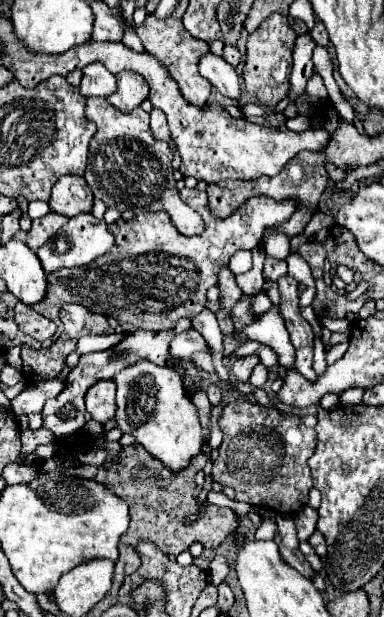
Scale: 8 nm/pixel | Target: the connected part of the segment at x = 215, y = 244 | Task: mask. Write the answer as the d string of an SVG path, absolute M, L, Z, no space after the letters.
M182 188L180 190L180 198L190 208L200 212L200 216L202 216L202 220L206 224L204 236L190 236L190 238L180 236L180 232L176 232L176 228L172 228L166 212L144 212L144 214L134 216L130 222L124 222L120 218L118 222L108 226L108 230L116 238L116 244L106 254L98 256L98 260L94 260L92 264L86 264L86 266L80 266L80 268L70 268L70 270L64 268L60 272L48 274L46 296L38 304L34 304L32 308L36 312L40 312L44 318L52 320L58 326L58 330L60 330L58 312L60 312L62 304L68 304L68 302L76 302L76 304L86 306L92 312L116 318L126 334L132 334L134 330L160 332L160 330L172 328L180 318L194 318L196 314L200 314L204 310L206 290L218 282L218 276L216 276L218 270L228 266L228 260L230 260L230 256L236 250L252 250L252 248L256 248L268 228L286 222L298 208L296 200L276 202L276 200L272 200L268 196L258 196L258 198L248 200L248 204L244 204L244 208L240 208L240 212L236 212L234 216L224 218L224 220L216 220L210 214L206 192L202 192L198 188L192 188L192 190Z

